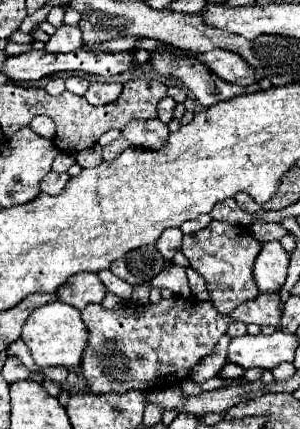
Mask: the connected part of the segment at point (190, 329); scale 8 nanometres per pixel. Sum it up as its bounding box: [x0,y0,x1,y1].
[81,293,281,395]

